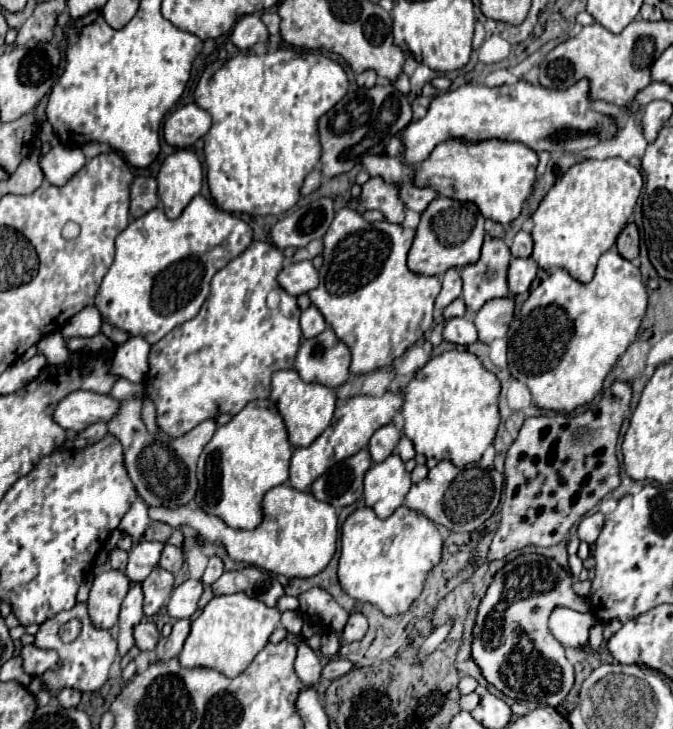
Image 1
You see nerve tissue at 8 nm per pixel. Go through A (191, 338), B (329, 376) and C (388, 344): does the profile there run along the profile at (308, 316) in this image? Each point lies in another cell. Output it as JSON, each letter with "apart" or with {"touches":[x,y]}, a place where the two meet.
{"A":{"touches":[299,326]},"B":{"touches":[315,335]},"C":{"touches":[320,312]}}

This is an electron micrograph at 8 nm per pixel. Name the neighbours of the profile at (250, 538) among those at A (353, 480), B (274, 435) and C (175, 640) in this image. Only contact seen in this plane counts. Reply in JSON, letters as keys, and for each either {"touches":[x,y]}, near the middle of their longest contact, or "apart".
{"A":{"touches":[323,500]},"B":{"touches":[243,528]},"C":"apart"}

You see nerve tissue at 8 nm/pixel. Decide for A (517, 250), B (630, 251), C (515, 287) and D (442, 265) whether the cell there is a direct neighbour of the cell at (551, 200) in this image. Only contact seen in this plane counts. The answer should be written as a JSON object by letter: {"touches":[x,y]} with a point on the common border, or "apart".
{"A":{"touches":[533,242]},"B":{"touches":[619,232]},"C":{"touches":[536,262]},"D":"apart"}

